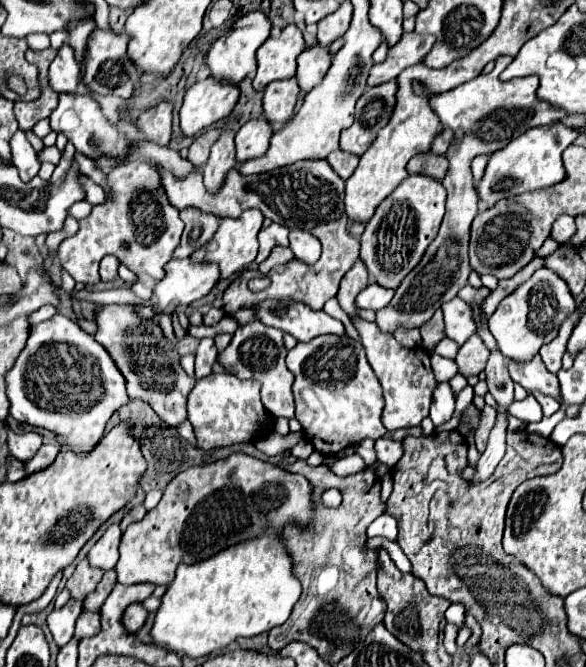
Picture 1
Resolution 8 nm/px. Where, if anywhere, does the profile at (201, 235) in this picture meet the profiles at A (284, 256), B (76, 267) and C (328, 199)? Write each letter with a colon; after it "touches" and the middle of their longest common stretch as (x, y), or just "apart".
A: apart
B: touches (181, 234)
C: touches (201, 210)

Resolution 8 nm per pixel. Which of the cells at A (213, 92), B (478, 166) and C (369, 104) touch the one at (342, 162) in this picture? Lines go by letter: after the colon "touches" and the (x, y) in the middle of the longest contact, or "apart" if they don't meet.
A: apart
B: apart
C: touches (349, 152)

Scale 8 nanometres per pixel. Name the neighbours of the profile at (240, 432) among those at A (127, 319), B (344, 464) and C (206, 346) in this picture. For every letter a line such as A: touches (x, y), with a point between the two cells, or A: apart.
A: touches (187, 399)
B: apart
C: touches (204, 376)

